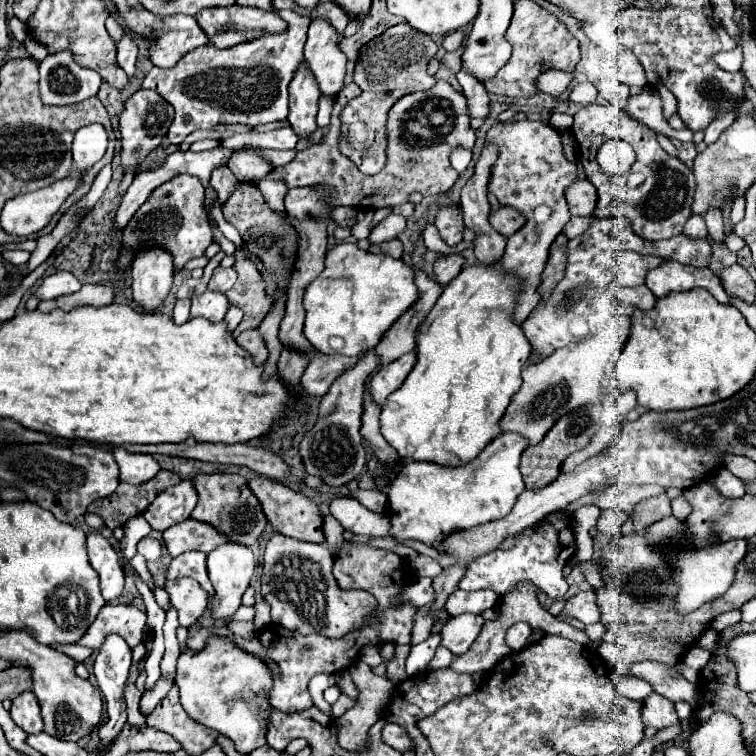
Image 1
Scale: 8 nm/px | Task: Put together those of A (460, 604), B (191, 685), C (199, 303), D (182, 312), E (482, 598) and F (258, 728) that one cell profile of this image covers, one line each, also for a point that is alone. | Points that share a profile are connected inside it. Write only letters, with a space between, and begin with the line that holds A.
A E
B F
C
D

